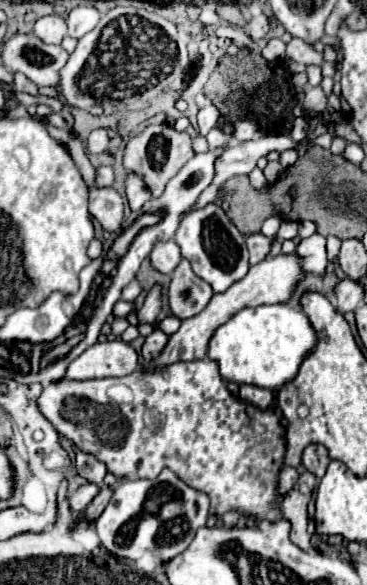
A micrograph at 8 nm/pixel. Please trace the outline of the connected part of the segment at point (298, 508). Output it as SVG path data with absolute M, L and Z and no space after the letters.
M304 472L294 488L284 496L280 510L282 516L286 516L292 524L290 530L290 540L300 546L302 550L310 548L310 534L308 534L308 502L312 498L312 492L316 488L318 480L314 474Z

